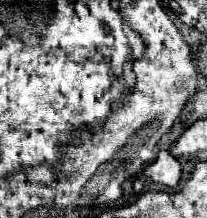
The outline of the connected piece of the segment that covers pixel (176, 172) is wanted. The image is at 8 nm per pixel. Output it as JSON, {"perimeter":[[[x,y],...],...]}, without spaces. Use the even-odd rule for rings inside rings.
{"perimeter":[[[160,150],[158,158],[152,164],[146,166],[144,176],[150,178],[156,184],[162,184],[162,186],[168,186],[168,188],[176,188],[180,178],[182,178],[182,166],[168,150]]]}

